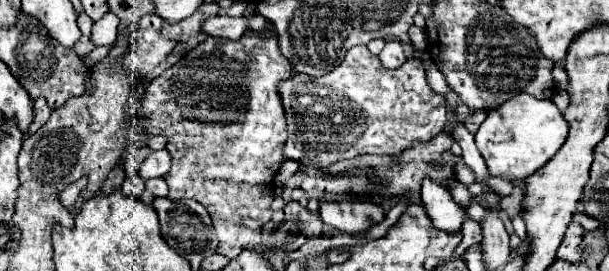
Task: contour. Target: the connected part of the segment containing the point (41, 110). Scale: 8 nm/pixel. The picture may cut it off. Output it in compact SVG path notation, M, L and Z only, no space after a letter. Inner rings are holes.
M36 99L34 101L34 119L32 119L32 125L30 125L30 131L28 135L32 135L34 131L38 131L42 127L42 123L46 123L46 119L50 117L50 107L46 105L46 99Z

